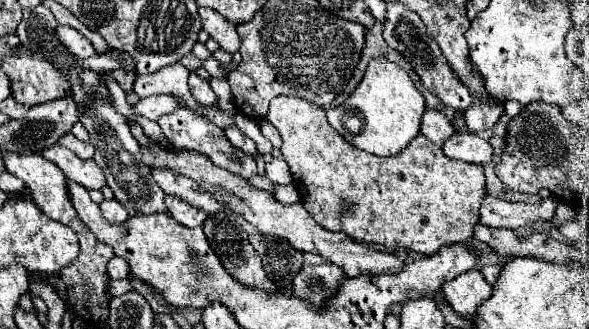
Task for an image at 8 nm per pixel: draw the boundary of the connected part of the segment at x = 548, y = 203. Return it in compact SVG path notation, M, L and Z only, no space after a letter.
M486 195L480 207L480 223L486 227L518 229L534 221L550 223L554 211L556 211L556 201L552 197L548 197L542 203L528 205L528 203L510 203L506 199L496 199L492 195Z

